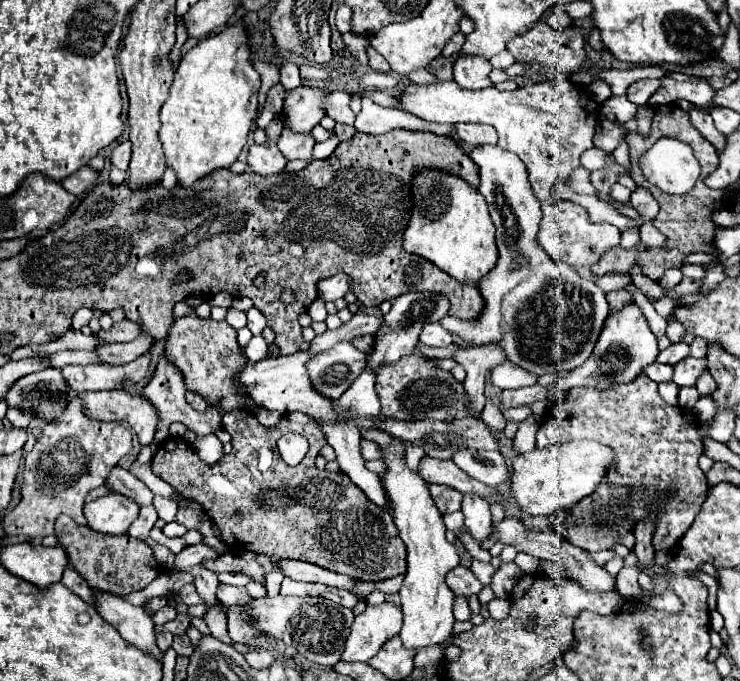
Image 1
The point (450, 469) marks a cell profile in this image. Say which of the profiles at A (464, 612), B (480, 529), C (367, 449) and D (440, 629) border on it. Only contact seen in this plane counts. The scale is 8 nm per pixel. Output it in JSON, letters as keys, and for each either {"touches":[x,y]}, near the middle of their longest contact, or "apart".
{"A":"apart","B":{"touches":[479,495]},"C":"apart","D":{"touches":[421,478]}}

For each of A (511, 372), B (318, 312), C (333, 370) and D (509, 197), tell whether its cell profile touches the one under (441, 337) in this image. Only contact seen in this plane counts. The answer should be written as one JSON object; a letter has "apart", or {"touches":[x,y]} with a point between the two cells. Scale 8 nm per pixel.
{"A":"apart","B":"apart","C":"apart","D":{"touches":[447,330]}}

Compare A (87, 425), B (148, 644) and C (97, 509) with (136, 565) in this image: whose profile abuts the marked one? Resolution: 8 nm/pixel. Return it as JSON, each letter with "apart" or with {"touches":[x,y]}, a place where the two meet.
{"A":{"touches":[70,518]},"B":{"touches":[111,593]},"C":{"touches":[103,532]}}

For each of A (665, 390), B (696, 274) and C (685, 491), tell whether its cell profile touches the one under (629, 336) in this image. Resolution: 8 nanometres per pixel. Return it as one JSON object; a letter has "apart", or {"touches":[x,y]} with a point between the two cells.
{"A":"apart","B":"apart","C":{"touches":[604,388]}}

